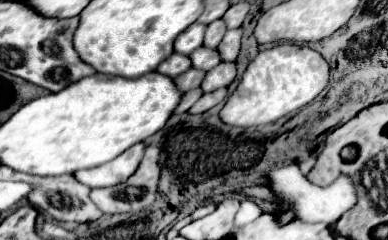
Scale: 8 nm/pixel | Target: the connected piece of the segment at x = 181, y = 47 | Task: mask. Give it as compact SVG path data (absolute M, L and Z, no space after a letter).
M193 24L193 26L189 26L189 28L183 30L183 32L179 34L179 38L173 42L173 50L179 52L179 54L189 56L193 50L197 50L197 48L203 44L203 32L205 32L205 26L203 26L203 24Z

